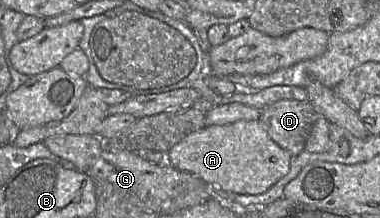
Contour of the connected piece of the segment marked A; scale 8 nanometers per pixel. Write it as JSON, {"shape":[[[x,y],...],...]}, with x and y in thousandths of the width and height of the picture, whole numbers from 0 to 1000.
{"shape":[[[684,550],[534,583],[458,665],[437,720],[445,757],[518,807],[587,885],[658,894],[700,881],[755,803],[768,729],[713,638]]]}

